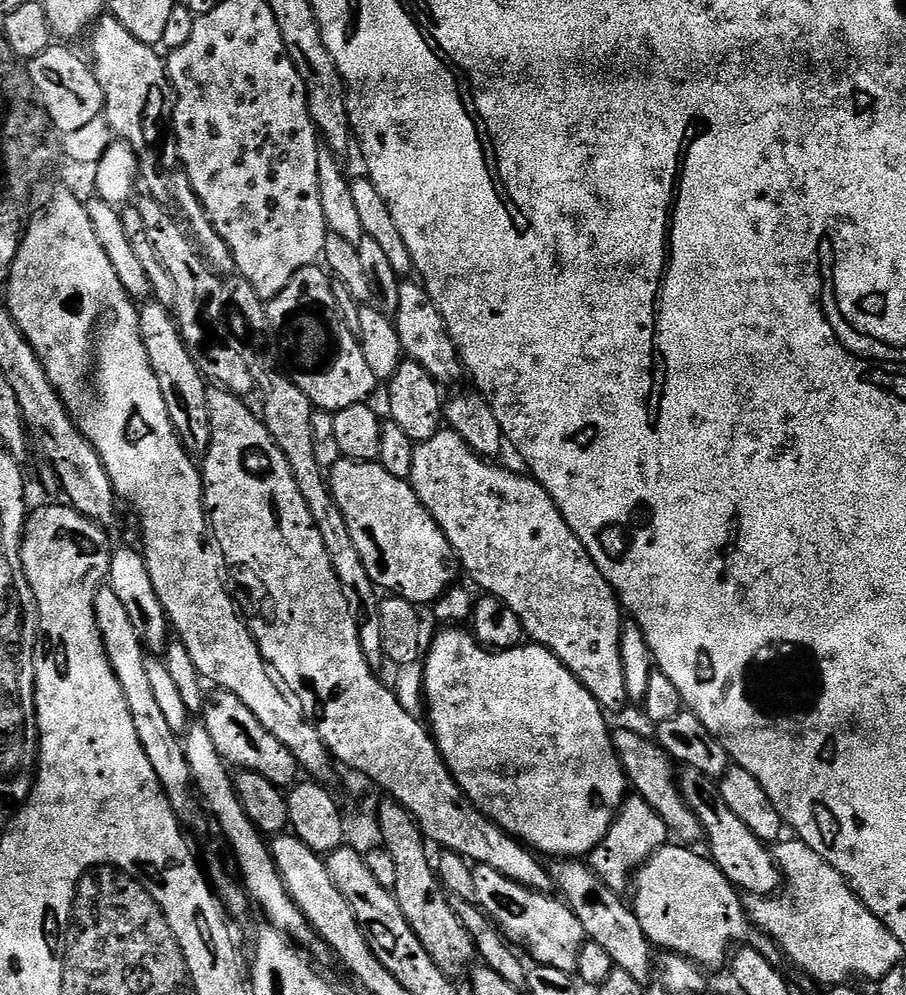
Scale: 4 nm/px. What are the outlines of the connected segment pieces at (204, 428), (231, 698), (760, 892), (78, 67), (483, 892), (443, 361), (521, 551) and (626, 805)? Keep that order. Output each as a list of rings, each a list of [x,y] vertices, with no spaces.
[[[148,302],[140,308],[140,333],[146,346],[146,354],[150,354],[150,366],[154,366],[154,378],[158,378],[158,387],[162,389],[162,398],[166,398],[166,410],[170,410],[172,424],[176,428],[176,434],[184,443],[184,448],[193,457],[203,457],[212,441],[210,430],[210,406],[208,405],[209,385],[204,375],[194,366],[194,358],[190,358],[190,350],[186,350],[186,342],[180,333],[180,327],[176,325],[176,317],[169,309],[161,304]]]
[[[216,690],[207,697],[202,711],[202,723],[206,730],[210,730],[210,738],[214,741],[214,750],[229,765],[245,772],[262,774],[270,783],[281,790],[288,790],[297,783],[298,765],[295,755],[278,742],[274,735],[258,722],[258,718],[251,713],[242,701],[232,692]]]
[[[684,768],[679,773],[678,783],[685,802],[692,807],[694,814],[700,819],[701,826],[704,827],[706,845],[708,844],[709,848],[707,851],[718,870],[722,870],[722,874],[726,874],[728,881],[741,893],[749,892],[752,896],[760,896],[759,898],[771,897],[782,884],[780,865],[776,862],[773,849],[759,840],[735,816],[734,810],[730,810],[730,806],[722,802],[719,795],[720,785],[713,777],[702,774],[702,770]]]
[[[50,46],[26,64],[26,75],[32,79],[32,87],[46,113],[47,119],[57,132],[65,134],[79,130],[88,122],[102,116],[104,95],[98,78],[87,63],[84,64],[68,46]]]
[[[475,865],[472,877],[475,903],[513,945],[521,944],[533,956],[536,964],[554,966],[554,970],[569,974],[575,973],[578,954],[582,954],[586,937],[582,922],[578,922],[563,899],[546,892],[530,890],[498,874],[498,870],[490,870],[490,866]]]
[[[412,282],[401,283],[398,290],[398,310],[394,317],[404,355],[409,360],[417,360],[434,377],[437,384],[441,386],[452,384],[459,376],[462,376],[460,355],[456,353],[456,347],[450,338],[438,306],[434,306],[434,302],[428,291],[424,289],[423,283],[408,283]]]
[[[441,430],[434,434],[434,438],[421,440],[415,445],[414,470],[410,483],[420,501],[424,503],[424,509],[431,514],[434,522],[438,522],[442,534],[446,534],[450,546],[456,551],[456,558],[460,561],[461,569],[466,573],[466,576],[468,572],[469,578],[481,588],[479,591],[506,602],[506,606],[510,606],[510,610],[514,610],[514,614],[518,614],[518,618],[522,618],[522,626],[527,639],[551,650],[563,662],[566,670],[570,670],[570,674],[574,674],[574,678],[578,678],[578,682],[582,682],[582,686],[586,686],[586,690],[590,690],[590,694],[600,703],[605,713],[620,712],[624,707],[629,707],[630,704],[626,688],[626,670],[622,668],[622,646],[620,645],[626,623],[625,617],[620,617],[622,605],[616,591],[609,586],[608,579],[600,573],[598,566],[590,558],[586,546],[582,546],[582,542],[574,534],[574,530],[570,530],[566,518],[562,518],[562,514],[556,503],[550,498],[550,494],[531,475],[523,475],[519,476],[518,473],[511,472],[508,468],[499,468],[496,462],[480,456],[466,444],[458,433],[451,430]]]
[[[632,794],[620,805],[616,819],[608,827],[608,833],[604,835],[602,842],[598,842],[594,851],[588,853],[586,863],[594,870],[594,874],[598,874],[598,878],[602,878],[602,882],[606,882],[606,886],[610,886],[610,890],[624,894],[627,893],[627,888],[629,891],[640,865],[665,847],[669,840],[668,827],[666,822],[662,822],[658,810],[654,810],[654,806],[650,806],[650,802],[642,797]]]

